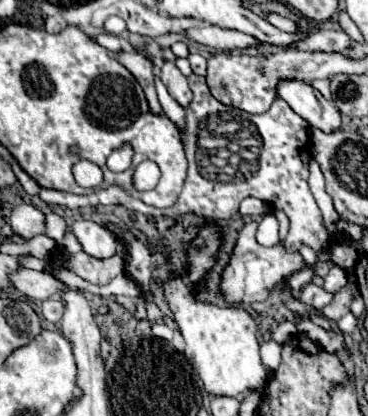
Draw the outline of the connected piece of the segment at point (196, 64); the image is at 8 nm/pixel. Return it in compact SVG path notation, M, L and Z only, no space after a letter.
M199 53L195 55L189 55L189 63L191 63L191 69L195 75L205 75L205 69L207 69L207 59Z

